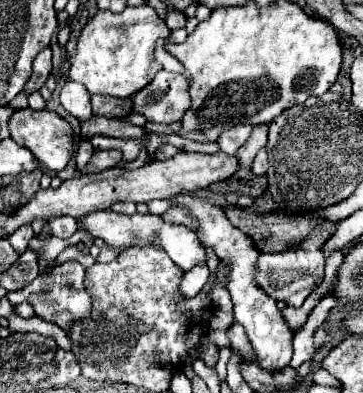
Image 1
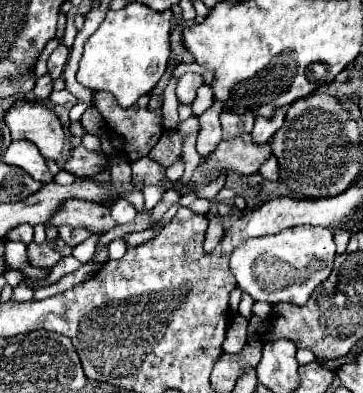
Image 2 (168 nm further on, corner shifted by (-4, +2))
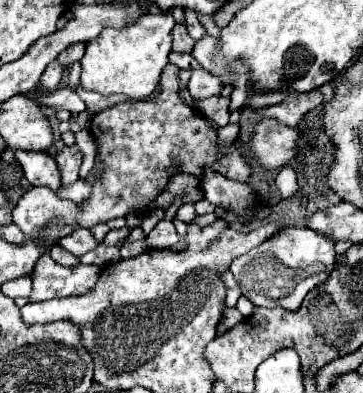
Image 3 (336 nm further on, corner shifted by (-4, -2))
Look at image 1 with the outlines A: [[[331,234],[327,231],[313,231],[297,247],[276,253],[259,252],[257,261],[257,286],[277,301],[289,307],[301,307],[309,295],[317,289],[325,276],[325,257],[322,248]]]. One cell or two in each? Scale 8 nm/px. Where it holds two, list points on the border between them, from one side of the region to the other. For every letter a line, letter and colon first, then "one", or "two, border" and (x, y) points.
A: one

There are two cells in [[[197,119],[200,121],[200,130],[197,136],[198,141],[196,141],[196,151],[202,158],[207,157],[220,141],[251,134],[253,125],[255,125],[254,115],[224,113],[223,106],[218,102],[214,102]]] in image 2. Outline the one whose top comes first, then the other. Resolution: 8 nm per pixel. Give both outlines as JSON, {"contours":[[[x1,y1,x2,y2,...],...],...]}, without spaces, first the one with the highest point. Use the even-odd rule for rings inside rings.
{"contours":[[[214,102,209,109,197,118,200,121,200,130,197,136,198,141,196,141,196,151,202,158,207,157,218,146,218,143,223,141,223,131,219,121,222,113,223,106]],[[222,113,219,117,223,131,223,140,235,139,243,134,251,134,255,118,252,114]]]}

